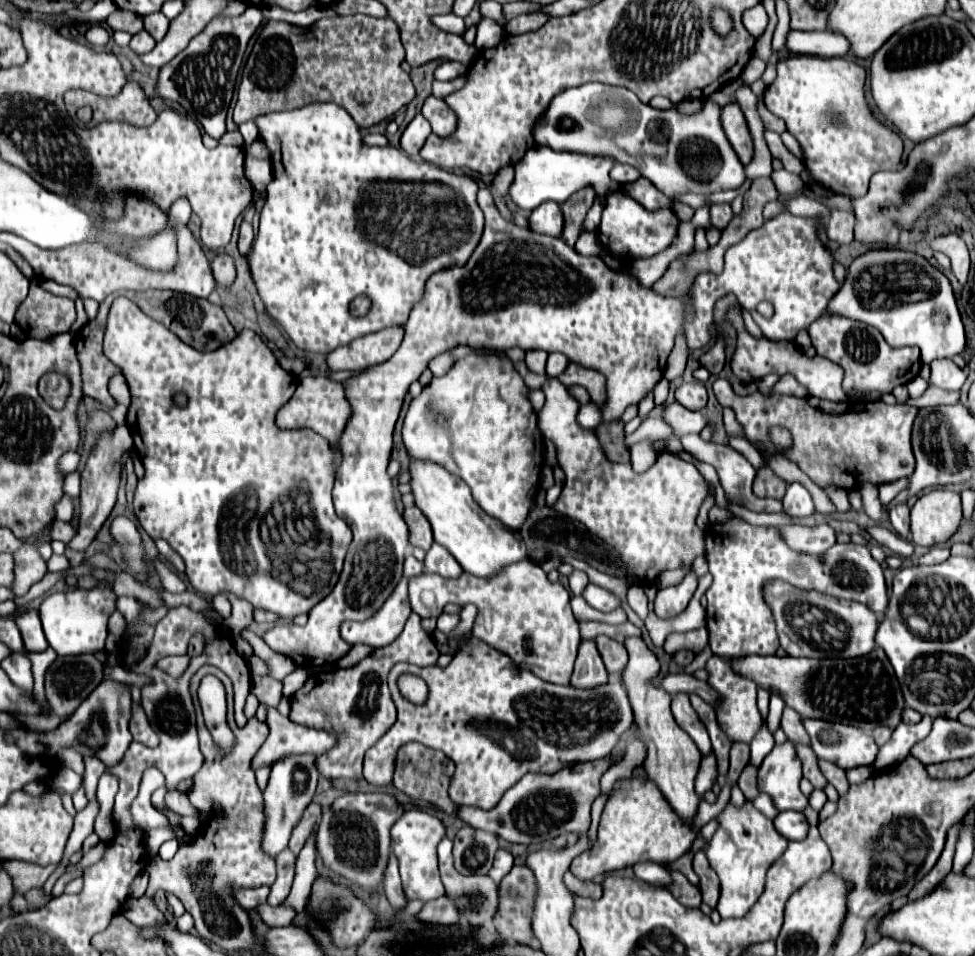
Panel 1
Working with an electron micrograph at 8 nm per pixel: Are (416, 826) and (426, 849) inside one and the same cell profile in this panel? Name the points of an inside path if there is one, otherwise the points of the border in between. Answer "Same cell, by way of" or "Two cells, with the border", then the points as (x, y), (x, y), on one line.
Same cell, by way of (410, 842)

